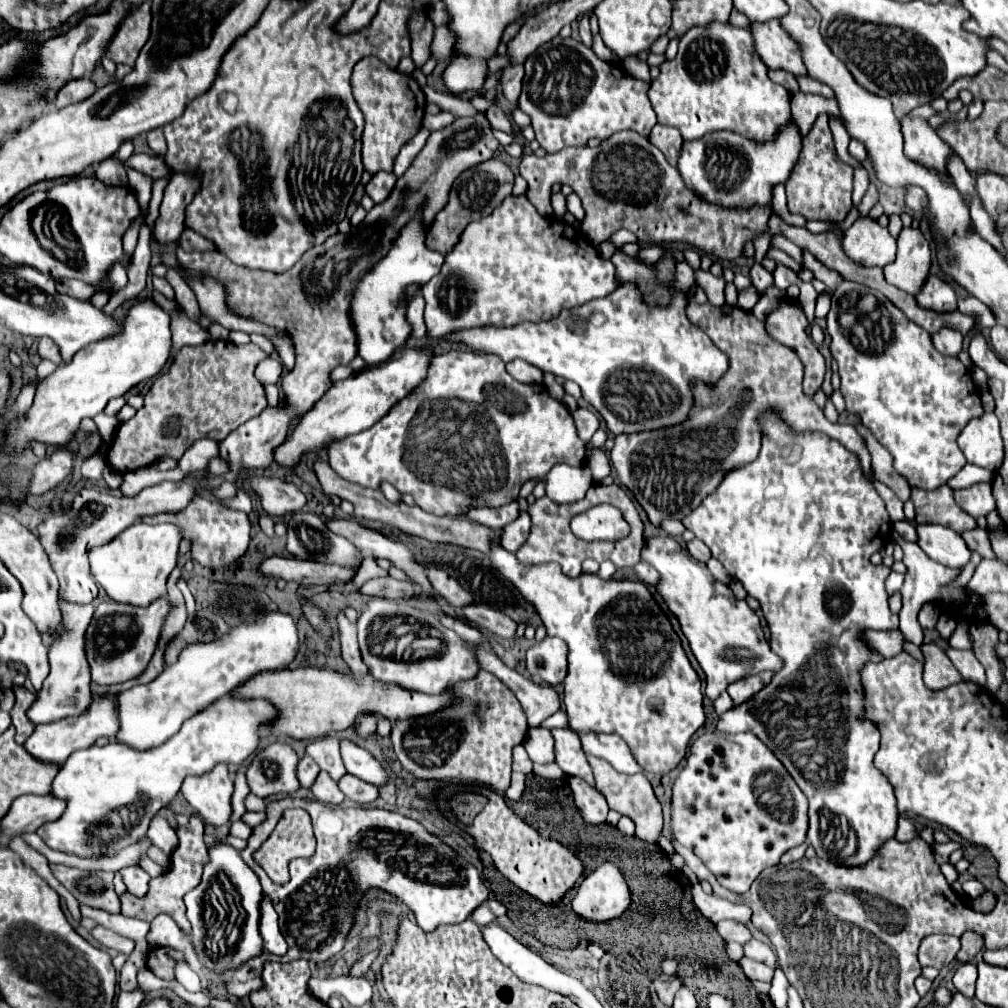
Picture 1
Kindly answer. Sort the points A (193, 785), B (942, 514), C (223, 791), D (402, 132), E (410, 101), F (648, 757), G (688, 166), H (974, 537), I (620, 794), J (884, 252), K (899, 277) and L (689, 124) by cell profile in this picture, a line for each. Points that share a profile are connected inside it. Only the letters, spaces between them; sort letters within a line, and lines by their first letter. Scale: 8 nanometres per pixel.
A C
B
D E
F
G
H
I
J
K
L

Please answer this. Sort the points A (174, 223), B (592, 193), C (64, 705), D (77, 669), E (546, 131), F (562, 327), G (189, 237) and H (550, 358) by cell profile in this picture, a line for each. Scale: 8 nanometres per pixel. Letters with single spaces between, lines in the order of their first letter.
A
B
C D
E
F H
G

